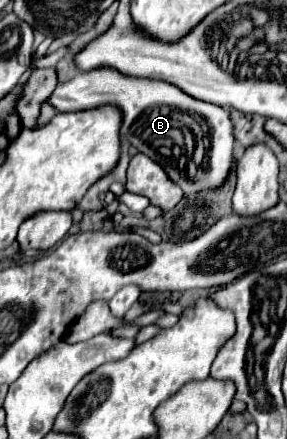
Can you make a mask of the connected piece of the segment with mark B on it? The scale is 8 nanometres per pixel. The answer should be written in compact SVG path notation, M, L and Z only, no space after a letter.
M100 67L88 73L78 73L66 83L58 83L48 103L62 113L86 111L102 105L118 107L122 111L122 137L160 163L168 177L172 177L186 195L220 189L236 163L230 113L220 105L192 99L182 89L176 89L176 85L164 81L124 77L122 73L116 73L116 69Z

